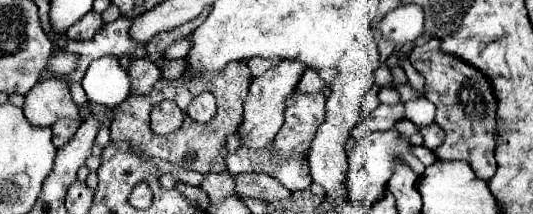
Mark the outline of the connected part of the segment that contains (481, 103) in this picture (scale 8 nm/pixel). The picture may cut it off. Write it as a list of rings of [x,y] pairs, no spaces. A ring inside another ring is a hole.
[[[430,39],[422,47],[414,47],[410,63],[424,77],[424,97],[436,105],[436,123],[446,131],[446,141],[436,149],[436,157],[444,161],[464,159],[472,165],[480,179],[492,179],[496,173],[494,161],[494,133],[496,133],[496,99],[490,81],[468,63],[448,55],[440,49],[438,39]],[[474,129],[474,161],[470,149],[470,137]]]

